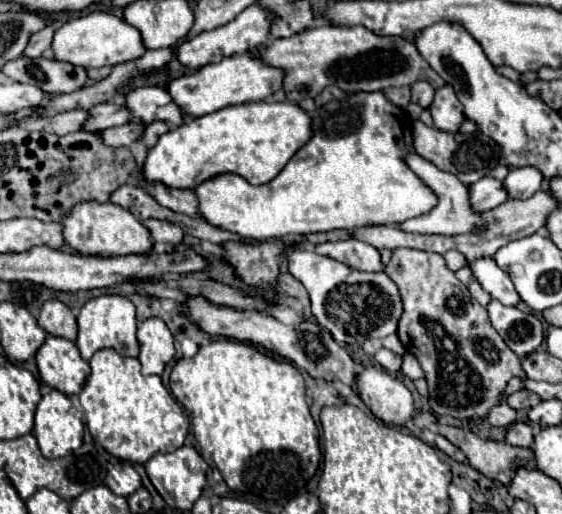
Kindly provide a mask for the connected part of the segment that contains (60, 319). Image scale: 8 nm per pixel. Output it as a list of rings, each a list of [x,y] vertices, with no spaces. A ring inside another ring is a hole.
[[[50,299],[48,303],[44,303],[40,317],[38,317],[38,325],[48,331],[50,335],[56,337],[64,337],[74,341],[78,335],[78,325],[76,325],[76,317],[72,315],[72,311],[58,299]]]

